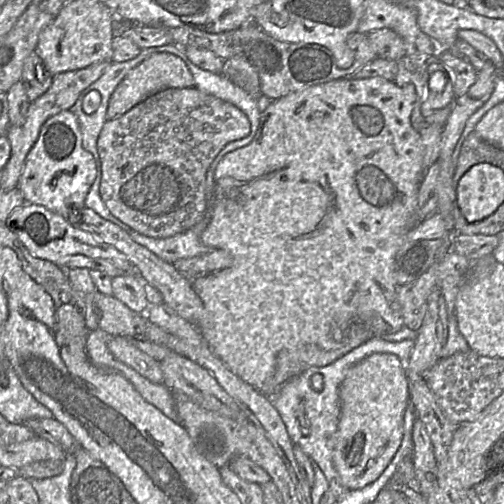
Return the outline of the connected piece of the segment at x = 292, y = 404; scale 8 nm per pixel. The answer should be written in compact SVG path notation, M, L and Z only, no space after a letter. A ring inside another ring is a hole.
M372 337L327 366L313 366L306 369L288 380L276 393L273 400L274 405L287 428L294 446L299 446L319 466L329 485L337 483L332 450L341 413L339 388L346 373L359 361L374 353L388 353L398 356L404 369L408 371L409 360L414 346L415 340L388 341L384 337ZM315 374L321 374L323 377L321 390L315 390L312 386L311 380Z

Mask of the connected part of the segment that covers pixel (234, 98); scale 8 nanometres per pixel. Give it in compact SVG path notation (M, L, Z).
M185 61L185 64L193 76L194 88L233 104L250 121L250 133L244 138L226 144L215 158L215 162L219 162L227 153L248 145L254 138L261 117L257 97L251 97L245 90L232 83L223 74L201 69L189 61Z

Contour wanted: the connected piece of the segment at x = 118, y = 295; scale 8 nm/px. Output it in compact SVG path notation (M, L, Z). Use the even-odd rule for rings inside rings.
M136 273L113 277L111 293L113 297L140 314L145 314L151 305L146 298L144 281Z

